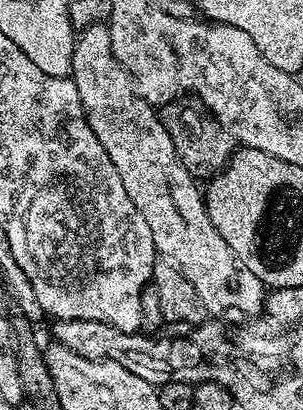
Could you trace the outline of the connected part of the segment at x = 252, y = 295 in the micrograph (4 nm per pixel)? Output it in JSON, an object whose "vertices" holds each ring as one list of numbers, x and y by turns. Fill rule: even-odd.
{"vertices":[[106,24,91,25,82,30,74,38,71,46,71,72,69,74,77,87,77,95,81,95,83,110,87,116,89,127,93,127,93,135,101,139,101,147,105,147,105,155,113,159,113,167,117,167,117,175,121,175,121,183,125,183,125,191,129,191,129,199,133,199,133,207,145,215,145,223,149,223,149,231,153,231,153,243,156,254,166,259,172,265,178,265,179,270,193,283,197,295,201,295,203,305,208,314,215,313,259,313,265,309,263,292,265,286,241,259,217,235,217,227,213,227,213,219,207,214,207,203,204,194,197,186,196,178,181,163,177,151,173,147,173,139,169,139,166,124,157,114,156,106,149,104,135,90,135,80,121,67,117,55,113,55,111,31]]}

